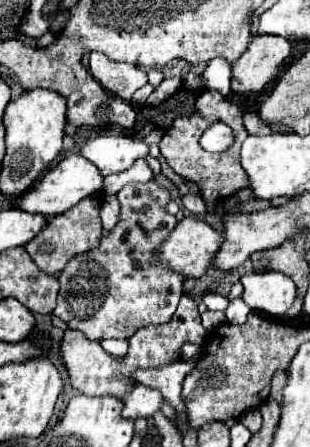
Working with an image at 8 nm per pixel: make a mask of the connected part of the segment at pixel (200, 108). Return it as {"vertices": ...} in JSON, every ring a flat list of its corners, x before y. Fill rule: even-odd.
{"vertices":[[209,89,197,97,195,109,189,115,181,115,173,121,173,125,167,129,167,133,163,135,163,139,159,143,163,157,173,167,173,171,177,175,185,177,187,181,193,181,199,187,209,215,213,215,217,211,217,199,235,195,239,189,245,189,249,185,240,163,240,149,241,144,245,141,245,135,249,135,249,133,243,127,243,109,237,103,229,101,229,97,223,97,219,91],[213,121,225,121,235,127,235,133,237,133,235,145,225,153,207,153,199,145,199,137]]}

